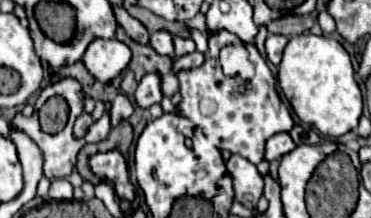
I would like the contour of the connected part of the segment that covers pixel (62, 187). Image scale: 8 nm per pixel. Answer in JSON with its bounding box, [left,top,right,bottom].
[49,179,73,201]

